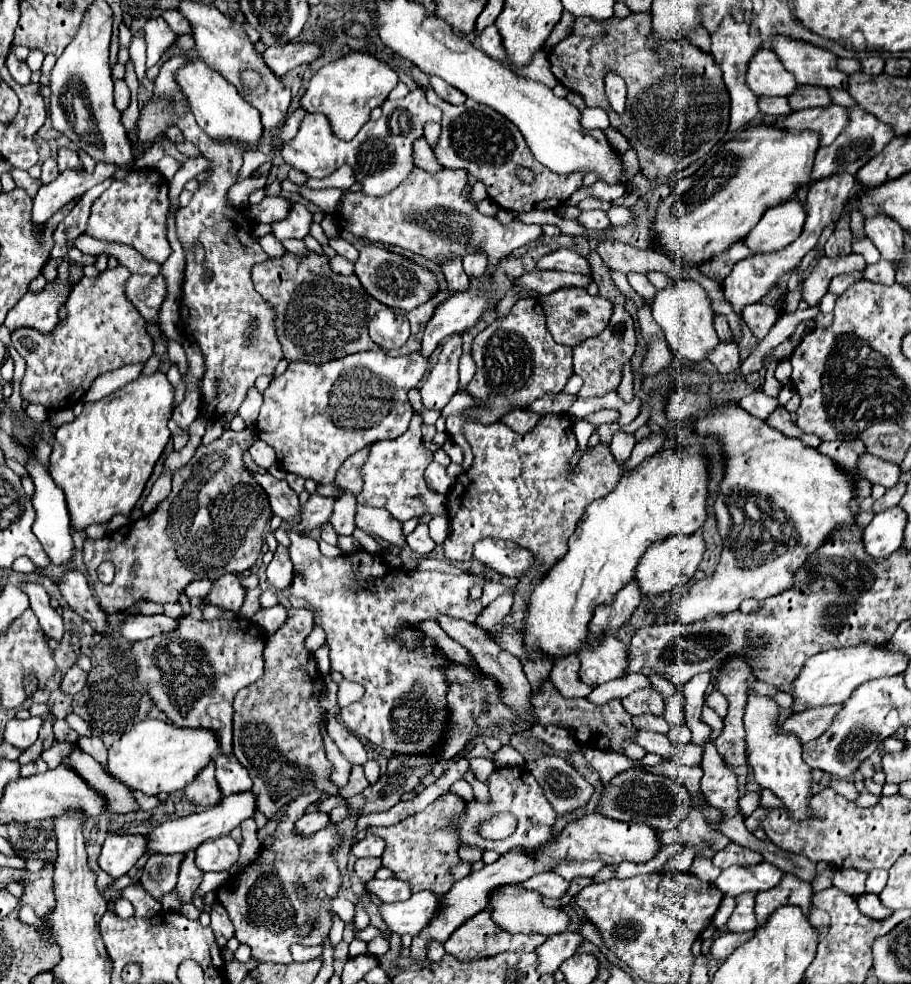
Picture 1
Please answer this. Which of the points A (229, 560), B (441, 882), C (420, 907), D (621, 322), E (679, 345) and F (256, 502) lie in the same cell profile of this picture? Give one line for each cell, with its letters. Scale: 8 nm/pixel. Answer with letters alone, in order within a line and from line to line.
A F
B
C
D
E

